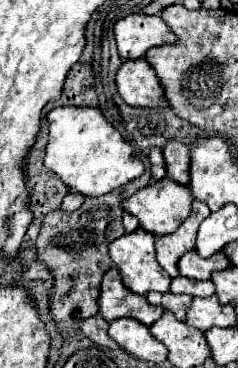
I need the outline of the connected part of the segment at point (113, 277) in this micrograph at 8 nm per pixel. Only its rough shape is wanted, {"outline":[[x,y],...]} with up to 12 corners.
{"outline":[[115,265],[103,277],[107,321],[133,317],[151,327],[165,311],[123,285]]}

